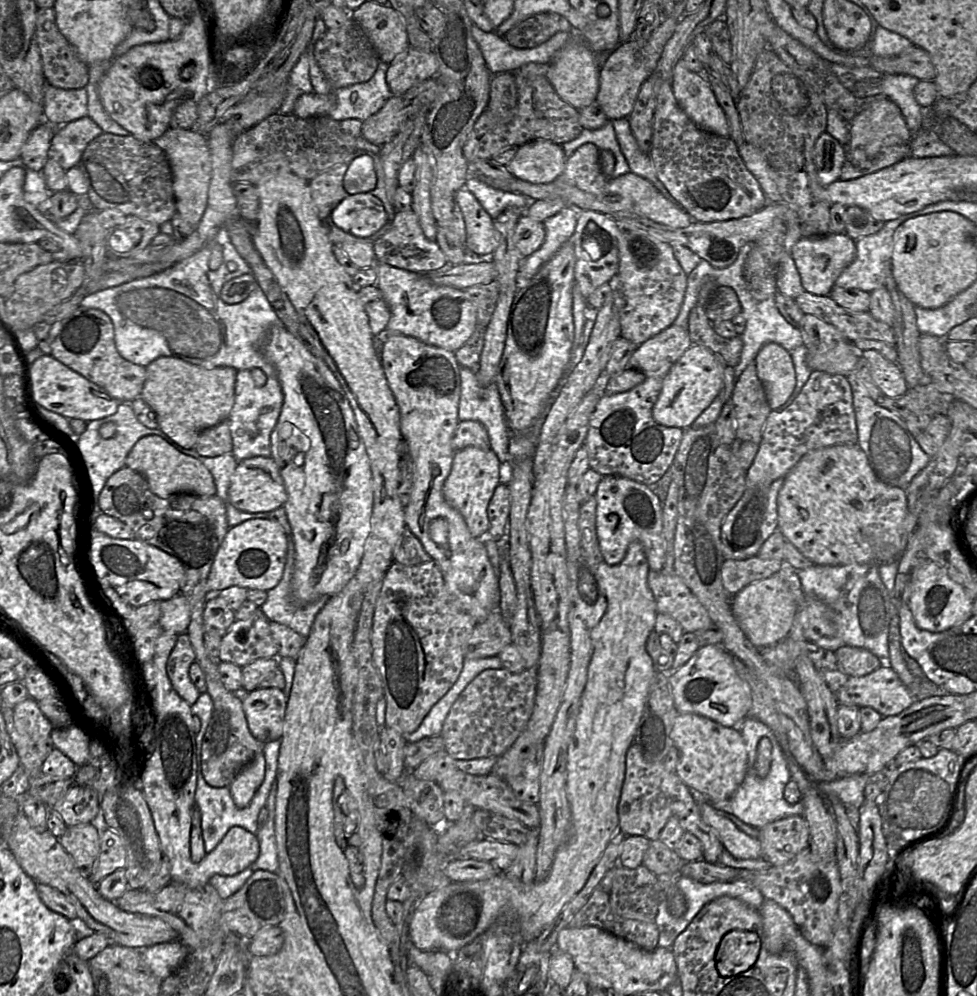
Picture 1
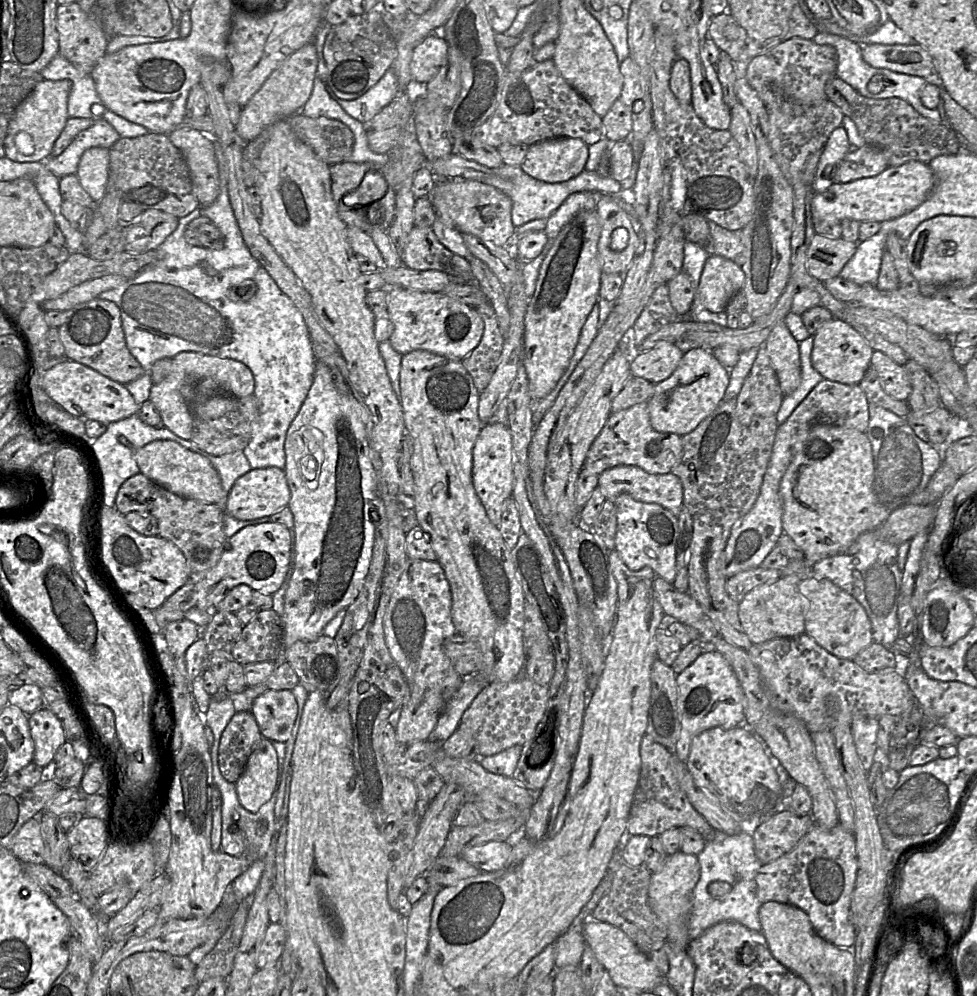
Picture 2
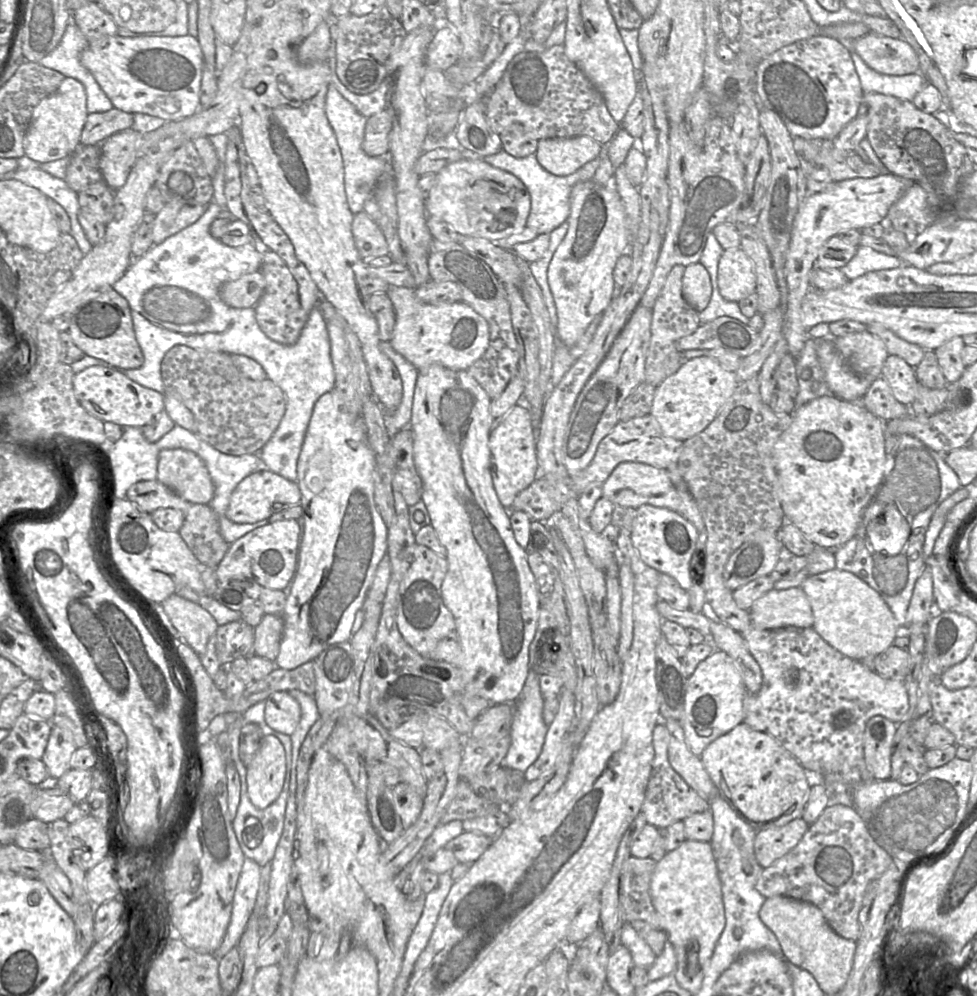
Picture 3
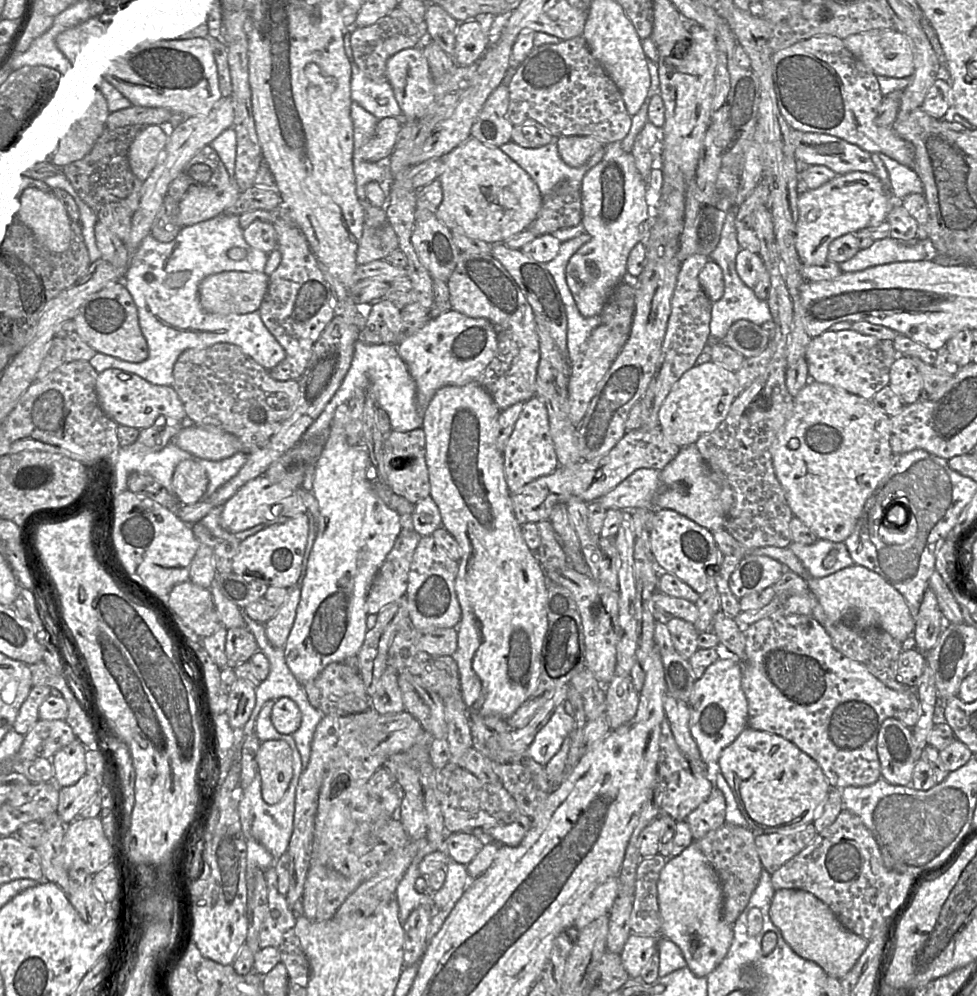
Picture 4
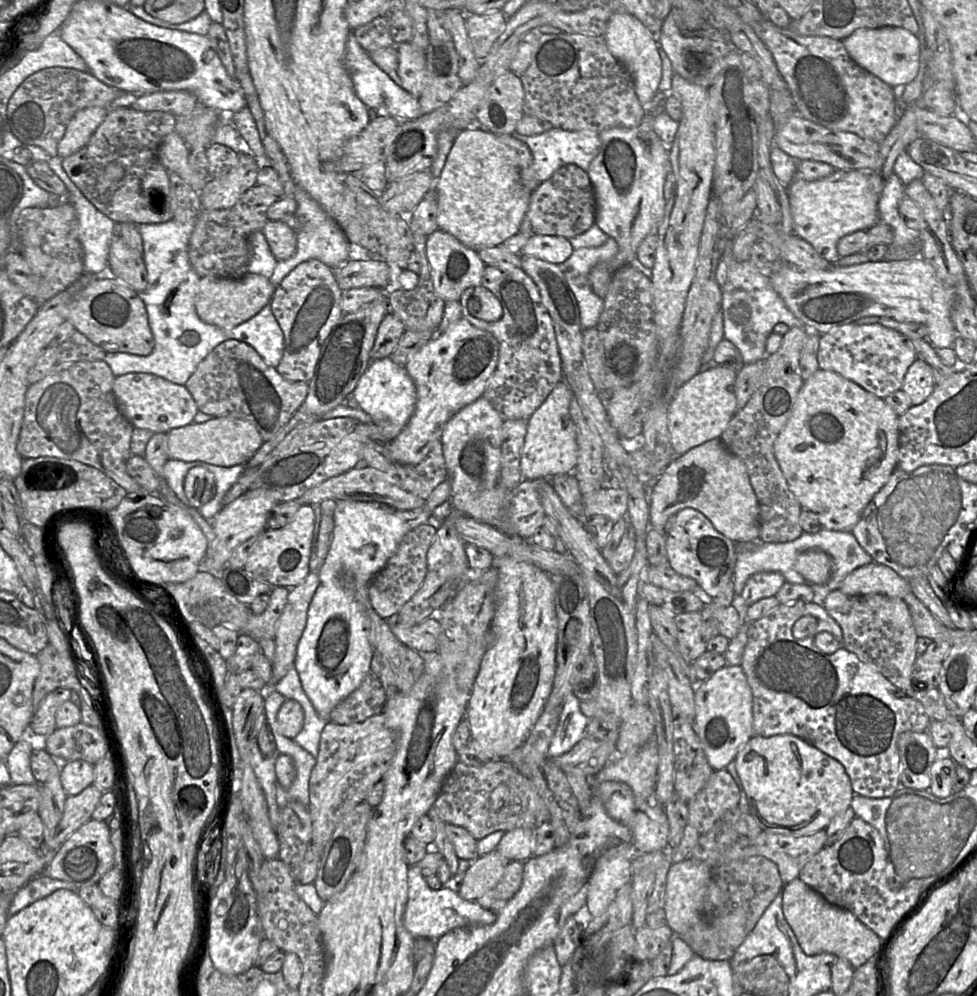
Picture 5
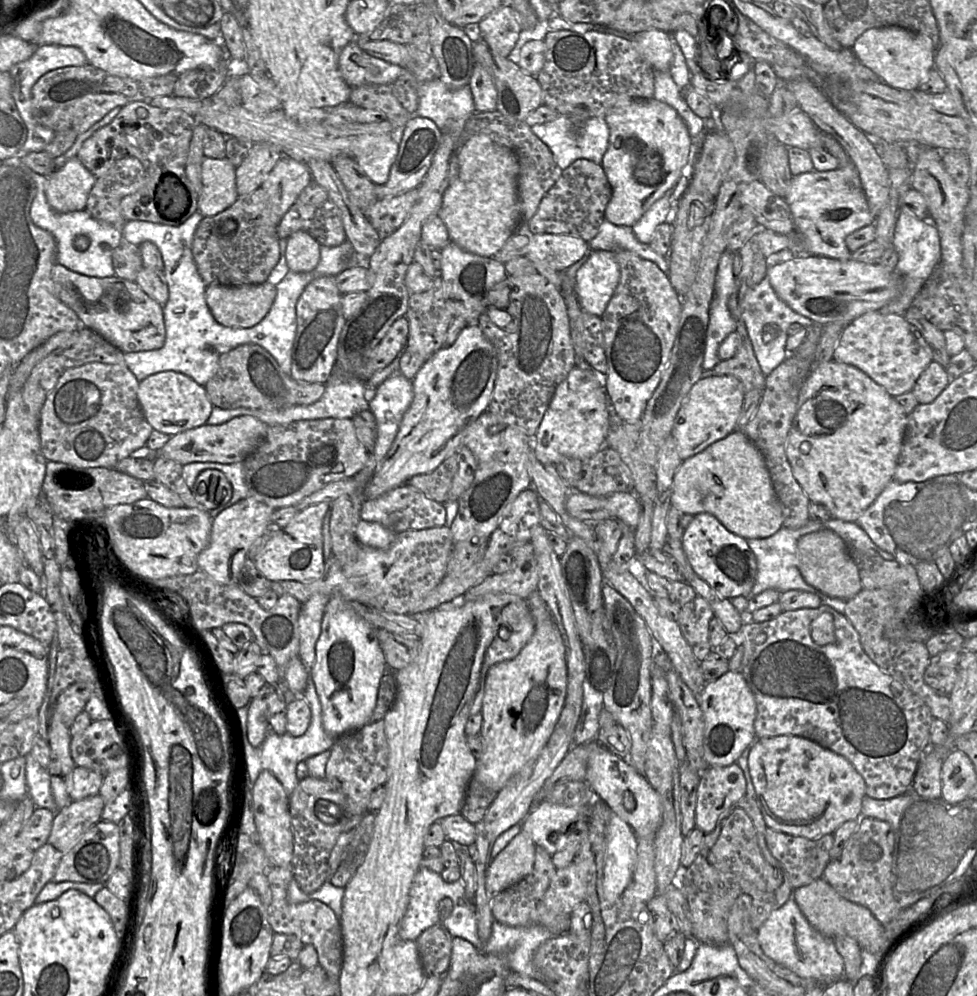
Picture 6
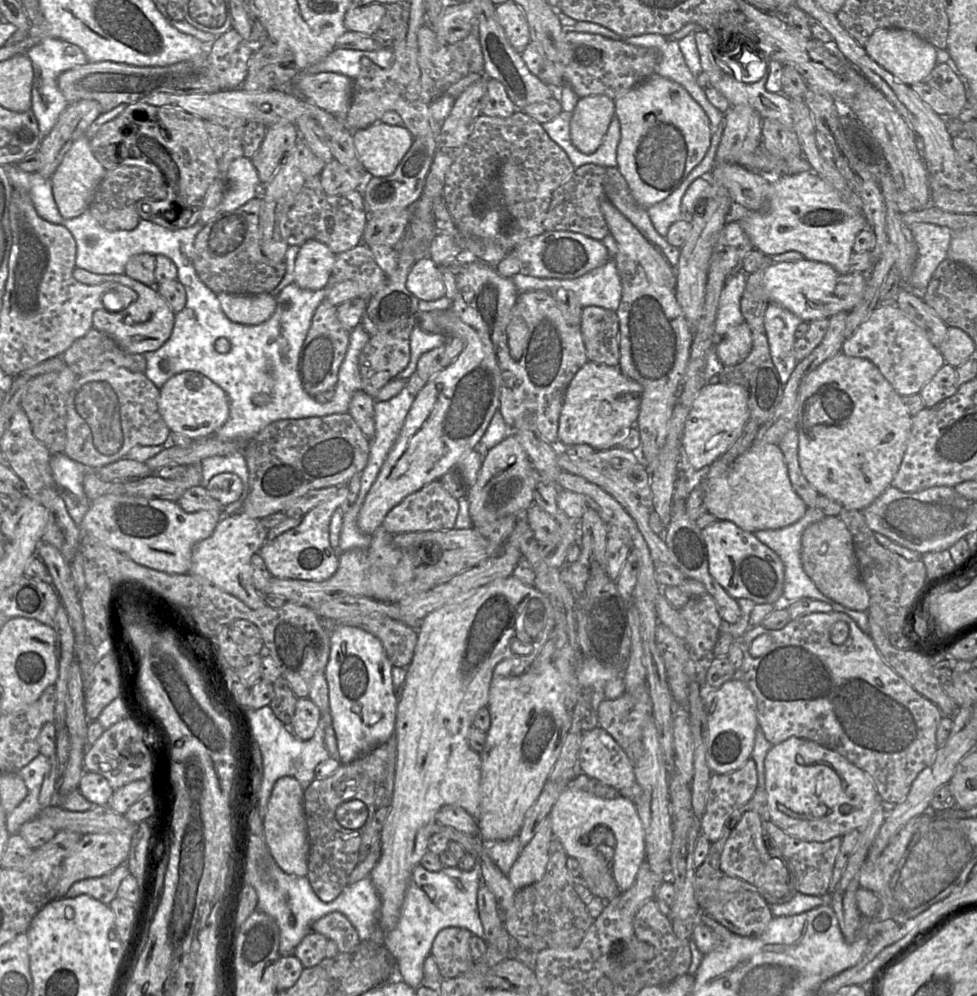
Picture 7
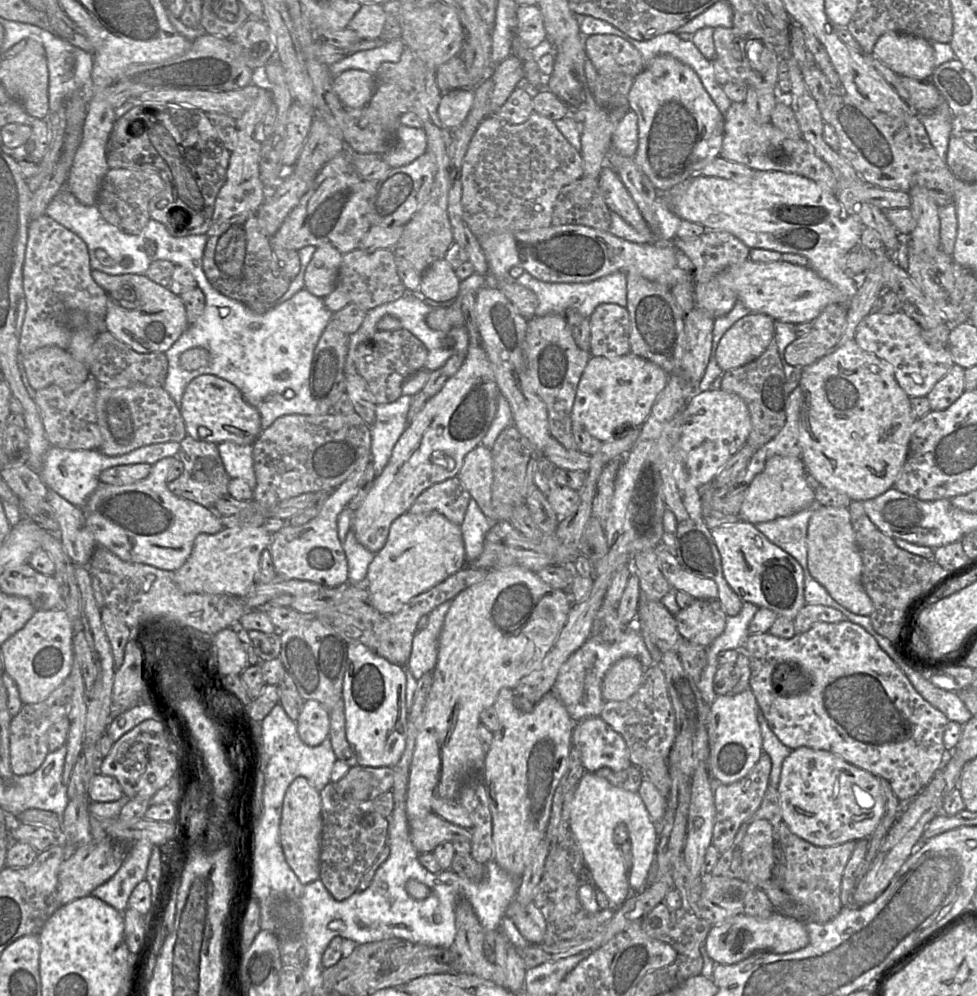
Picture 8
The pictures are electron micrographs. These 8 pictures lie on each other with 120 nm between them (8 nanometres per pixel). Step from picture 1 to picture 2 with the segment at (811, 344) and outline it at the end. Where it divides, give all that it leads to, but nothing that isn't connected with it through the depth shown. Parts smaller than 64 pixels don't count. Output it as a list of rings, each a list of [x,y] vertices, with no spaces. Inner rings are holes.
[[[841,319],[824,322],[813,334],[812,366],[825,380],[857,385],[868,370],[874,350],[863,335]]]

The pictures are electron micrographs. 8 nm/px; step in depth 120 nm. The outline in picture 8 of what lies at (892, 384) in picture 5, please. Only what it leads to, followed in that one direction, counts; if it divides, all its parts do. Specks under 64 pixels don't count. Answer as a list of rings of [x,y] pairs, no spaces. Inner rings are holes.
[[[871,311],[858,325],[854,340],[860,348],[890,363],[900,387],[910,398],[926,397],[955,365],[945,349],[932,348],[922,337],[921,327],[903,311],[882,314]]]

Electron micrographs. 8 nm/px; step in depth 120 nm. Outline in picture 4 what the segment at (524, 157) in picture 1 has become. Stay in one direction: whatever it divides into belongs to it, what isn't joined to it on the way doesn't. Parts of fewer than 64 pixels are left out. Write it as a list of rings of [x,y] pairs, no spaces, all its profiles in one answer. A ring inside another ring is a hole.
[[[571,136],[556,139],[561,159],[570,167],[580,167],[598,150],[603,143],[593,137]]]

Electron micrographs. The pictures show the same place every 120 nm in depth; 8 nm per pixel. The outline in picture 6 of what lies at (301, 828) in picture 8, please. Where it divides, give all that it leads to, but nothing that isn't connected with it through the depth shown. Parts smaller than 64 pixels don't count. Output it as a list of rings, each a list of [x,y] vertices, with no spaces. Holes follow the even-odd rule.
[[[267,770],[261,771],[252,787],[252,810],[260,845],[275,865],[290,868],[294,838],[288,804],[289,795],[279,780]]]

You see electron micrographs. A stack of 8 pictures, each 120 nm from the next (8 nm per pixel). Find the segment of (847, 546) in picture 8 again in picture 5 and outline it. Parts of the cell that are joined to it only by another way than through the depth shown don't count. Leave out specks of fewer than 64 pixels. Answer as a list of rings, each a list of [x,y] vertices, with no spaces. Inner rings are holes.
[[[807,550],[797,557],[795,569],[809,582],[825,584],[831,576],[832,560],[821,550]]]

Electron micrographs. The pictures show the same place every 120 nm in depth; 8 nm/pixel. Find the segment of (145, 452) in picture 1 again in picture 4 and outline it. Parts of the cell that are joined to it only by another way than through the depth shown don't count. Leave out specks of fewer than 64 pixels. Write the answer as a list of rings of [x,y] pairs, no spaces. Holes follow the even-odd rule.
[[[183,460],[172,477],[172,493],[181,505],[190,505],[204,499],[209,479],[205,469],[193,460]]]

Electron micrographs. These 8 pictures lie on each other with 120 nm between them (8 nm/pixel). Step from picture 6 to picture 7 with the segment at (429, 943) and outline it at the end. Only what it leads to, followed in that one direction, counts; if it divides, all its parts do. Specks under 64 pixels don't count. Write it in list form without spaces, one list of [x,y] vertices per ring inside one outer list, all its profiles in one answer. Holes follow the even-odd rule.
[[[448,927],[435,937],[430,956],[443,979],[458,977],[469,971],[475,960],[470,952],[472,933],[465,928]]]

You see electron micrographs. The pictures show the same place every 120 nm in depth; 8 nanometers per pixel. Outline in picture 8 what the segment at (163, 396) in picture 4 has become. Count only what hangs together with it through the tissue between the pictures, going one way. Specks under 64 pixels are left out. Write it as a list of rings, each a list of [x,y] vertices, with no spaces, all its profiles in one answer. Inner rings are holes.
[[[203,374],[194,378],[183,393],[179,409],[187,435],[198,441],[252,445],[262,432],[258,410],[246,402],[234,384],[215,375]]]

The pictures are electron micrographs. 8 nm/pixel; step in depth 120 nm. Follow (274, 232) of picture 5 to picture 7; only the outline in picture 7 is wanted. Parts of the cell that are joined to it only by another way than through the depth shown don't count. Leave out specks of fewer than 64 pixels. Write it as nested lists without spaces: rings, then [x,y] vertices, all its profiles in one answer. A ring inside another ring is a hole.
[[[307,240],[295,259],[295,283],[304,290],[316,291],[330,284],[335,253],[321,241]]]

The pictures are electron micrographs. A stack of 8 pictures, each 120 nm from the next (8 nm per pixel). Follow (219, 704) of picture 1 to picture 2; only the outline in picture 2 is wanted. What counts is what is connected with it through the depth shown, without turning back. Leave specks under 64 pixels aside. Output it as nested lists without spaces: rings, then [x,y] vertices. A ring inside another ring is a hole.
[[[248,711],[235,713],[223,731],[218,747],[218,766],[226,781],[235,783],[239,779],[261,740],[253,715]]]

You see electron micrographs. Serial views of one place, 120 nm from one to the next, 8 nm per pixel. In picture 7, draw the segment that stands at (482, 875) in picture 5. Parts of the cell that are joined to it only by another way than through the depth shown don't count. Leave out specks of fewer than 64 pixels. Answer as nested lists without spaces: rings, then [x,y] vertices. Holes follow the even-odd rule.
[[[549,817],[543,821],[531,841],[525,845],[509,871],[507,877],[512,886],[519,890],[540,881],[548,863],[548,846],[554,838]]]

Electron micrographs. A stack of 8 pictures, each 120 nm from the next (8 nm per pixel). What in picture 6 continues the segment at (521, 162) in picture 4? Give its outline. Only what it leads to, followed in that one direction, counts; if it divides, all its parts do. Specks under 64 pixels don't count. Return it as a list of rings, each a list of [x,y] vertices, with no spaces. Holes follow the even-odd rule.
[[[559,114],[553,121],[533,126],[532,132],[549,147],[555,162],[562,170],[578,159],[586,159],[594,163],[601,164],[603,156],[609,145],[610,132],[605,118],[589,119],[585,124],[584,133],[580,136],[574,133],[574,122],[572,121],[571,116],[561,114]]]

